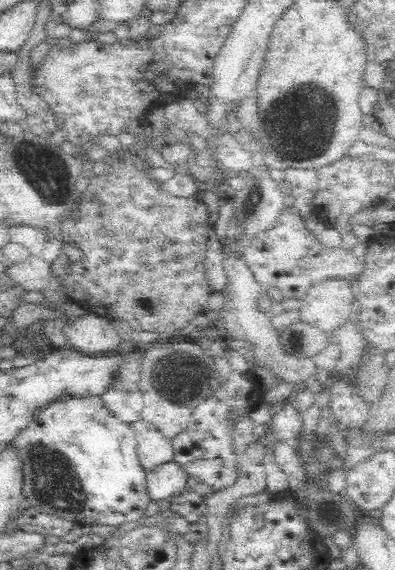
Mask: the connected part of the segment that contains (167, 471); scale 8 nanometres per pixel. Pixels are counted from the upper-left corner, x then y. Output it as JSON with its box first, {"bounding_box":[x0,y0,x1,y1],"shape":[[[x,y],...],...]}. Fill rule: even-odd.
{"bounding_box":[146,461,189,507],"shape":[[[171,461],[165,465],[155,467],[146,475],[146,490],[150,501],[157,501],[169,507],[169,499],[181,497],[189,475],[179,468],[177,463]]]}

